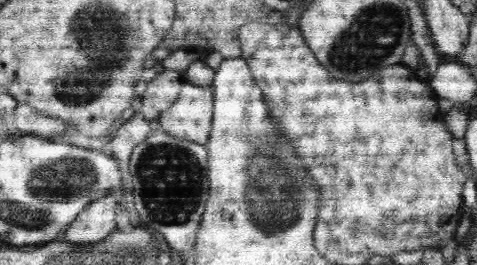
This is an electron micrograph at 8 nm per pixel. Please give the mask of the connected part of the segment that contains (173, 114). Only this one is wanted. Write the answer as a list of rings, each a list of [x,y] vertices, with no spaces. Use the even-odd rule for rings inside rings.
[[[182,82],[177,100],[159,117],[161,129],[183,140],[205,145],[213,120],[213,90]]]

